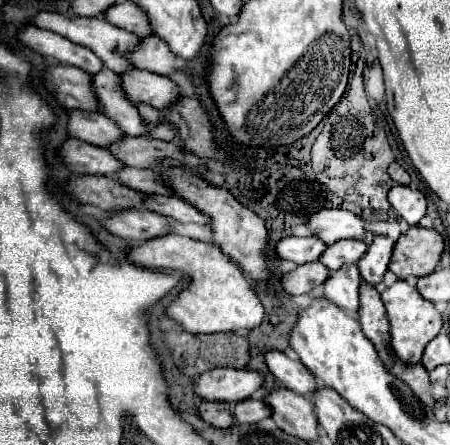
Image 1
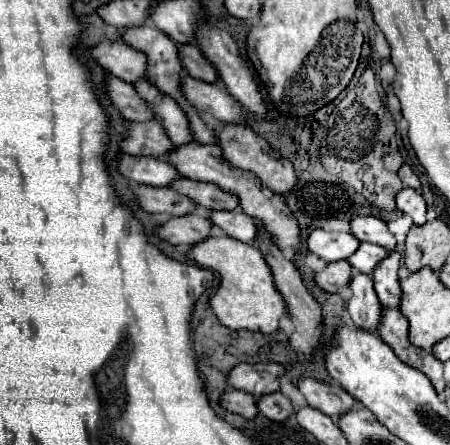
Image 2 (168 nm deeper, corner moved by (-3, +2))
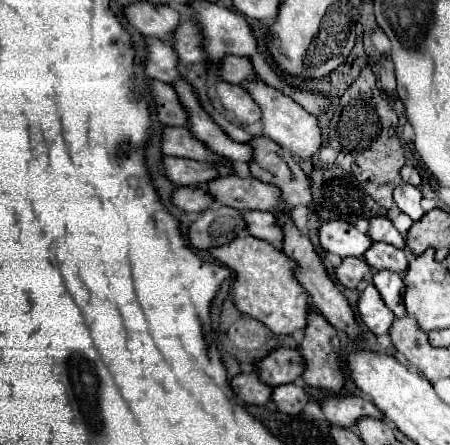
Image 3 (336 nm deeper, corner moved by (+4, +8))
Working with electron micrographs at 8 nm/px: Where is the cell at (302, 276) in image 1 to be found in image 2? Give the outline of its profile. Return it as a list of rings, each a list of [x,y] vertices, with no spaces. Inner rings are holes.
[[[338,260],[328,264],[322,272],[316,272],[314,282],[320,290],[328,294],[336,294],[342,286],[348,284],[350,276],[352,276],[352,266],[346,260]]]

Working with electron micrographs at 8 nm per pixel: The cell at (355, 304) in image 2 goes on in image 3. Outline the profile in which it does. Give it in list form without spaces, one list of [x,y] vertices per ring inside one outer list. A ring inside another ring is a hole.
[[[369,284],[363,292],[361,292],[361,298],[359,298],[359,314],[363,318],[363,322],[367,324],[367,328],[373,332],[373,334],[387,334],[393,320],[395,320],[395,314],[389,312],[389,308],[385,306],[385,302],[381,300],[377,288],[373,284]]]

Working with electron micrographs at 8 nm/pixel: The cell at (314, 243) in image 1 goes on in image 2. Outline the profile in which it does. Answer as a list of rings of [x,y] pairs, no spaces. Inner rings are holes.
[[[314,230],[310,232],[306,240],[306,248],[310,254],[316,254],[318,258],[326,262],[336,262],[348,258],[360,242],[348,234],[348,232],[326,232],[326,230]]]

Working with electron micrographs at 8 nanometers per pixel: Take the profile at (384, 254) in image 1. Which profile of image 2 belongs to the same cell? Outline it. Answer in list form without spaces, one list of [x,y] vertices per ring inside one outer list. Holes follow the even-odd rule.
[[[392,250],[380,266],[374,270],[374,290],[378,294],[378,300],[384,306],[398,308],[400,304],[400,282],[398,282],[398,266],[400,266],[400,252]]]

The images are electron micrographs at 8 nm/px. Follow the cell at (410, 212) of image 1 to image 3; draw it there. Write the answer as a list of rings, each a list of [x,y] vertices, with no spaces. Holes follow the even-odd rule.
[[[401,184],[395,192],[395,204],[401,212],[405,212],[407,216],[411,216],[413,220],[419,220],[425,212],[421,208],[421,190],[417,186],[411,184]]]

